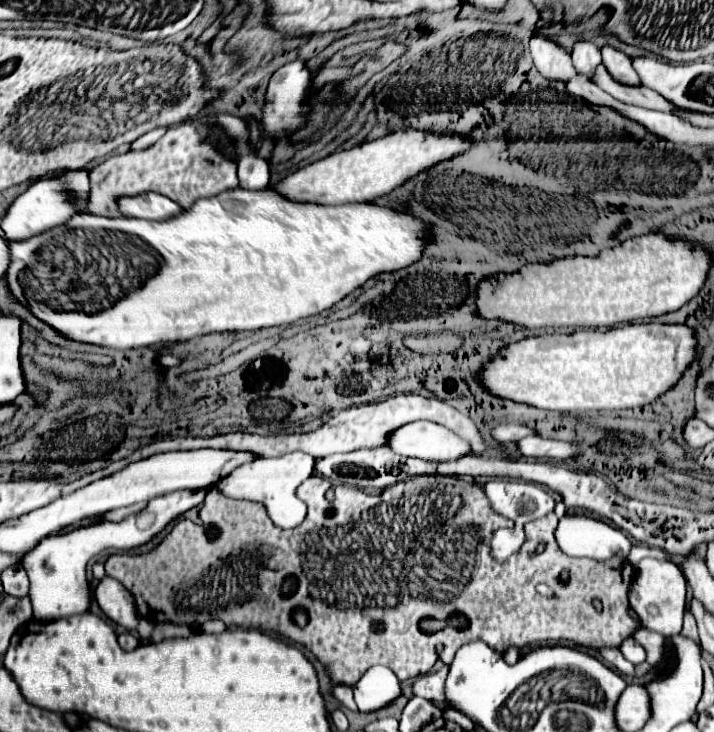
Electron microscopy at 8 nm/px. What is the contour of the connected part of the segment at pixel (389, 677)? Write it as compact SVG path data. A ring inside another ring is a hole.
M382 665L370 667L362 679L352 687L354 701L362 713L372 713L394 703L402 691L398 685L398 677Z

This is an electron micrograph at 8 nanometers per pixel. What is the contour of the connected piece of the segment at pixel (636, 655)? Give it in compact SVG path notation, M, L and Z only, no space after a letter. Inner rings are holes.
M628 637L628 639L624 641L624 657L626 657L630 663L642 663L644 657L646 657L646 653L644 653L642 647L638 647L638 643L636 643L632 637Z

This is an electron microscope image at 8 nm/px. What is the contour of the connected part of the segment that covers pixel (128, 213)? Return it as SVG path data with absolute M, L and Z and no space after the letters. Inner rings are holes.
M140 193L134 197L120 197L116 199L116 205L124 217L140 217L152 221L164 221L166 217L172 217L174 213L182 211L180 205L174 205L174 201L160 193Z

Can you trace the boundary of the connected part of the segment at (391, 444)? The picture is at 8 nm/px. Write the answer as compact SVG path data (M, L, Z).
M414 421L394 429L388 437L388 449L398 455L420 457L426 461L450 461L470 453L468 441L430 421Z

